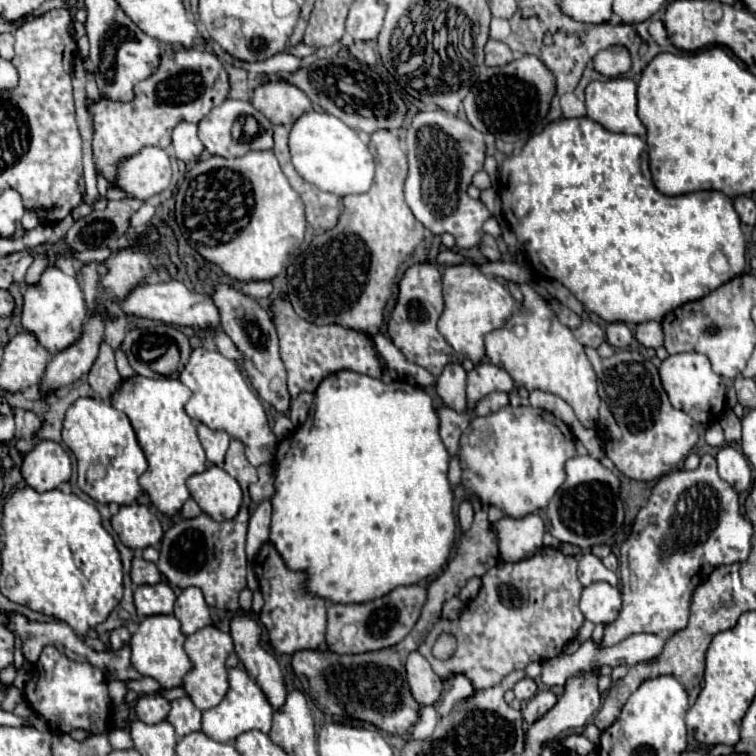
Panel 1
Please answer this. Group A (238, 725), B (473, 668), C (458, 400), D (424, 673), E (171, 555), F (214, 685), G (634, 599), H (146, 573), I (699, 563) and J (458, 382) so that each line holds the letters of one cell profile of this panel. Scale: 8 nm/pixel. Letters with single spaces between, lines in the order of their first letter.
A
B
C J
D
E
F
G I
H

